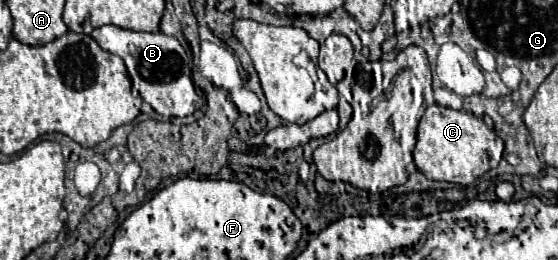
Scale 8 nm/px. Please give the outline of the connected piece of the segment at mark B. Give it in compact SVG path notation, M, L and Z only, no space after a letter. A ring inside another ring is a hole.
M104 25L90 33L98 41L104 51L110 51L124 59L130 79L140 81L138 93L140 97L154 107L156 113L164 117L186 117L192 115L202 105L202 97L196 93L192 83L192 71L186 63L184 47L174 39L160 31L156 33L138 33L130 29L122 29L116 25Z

